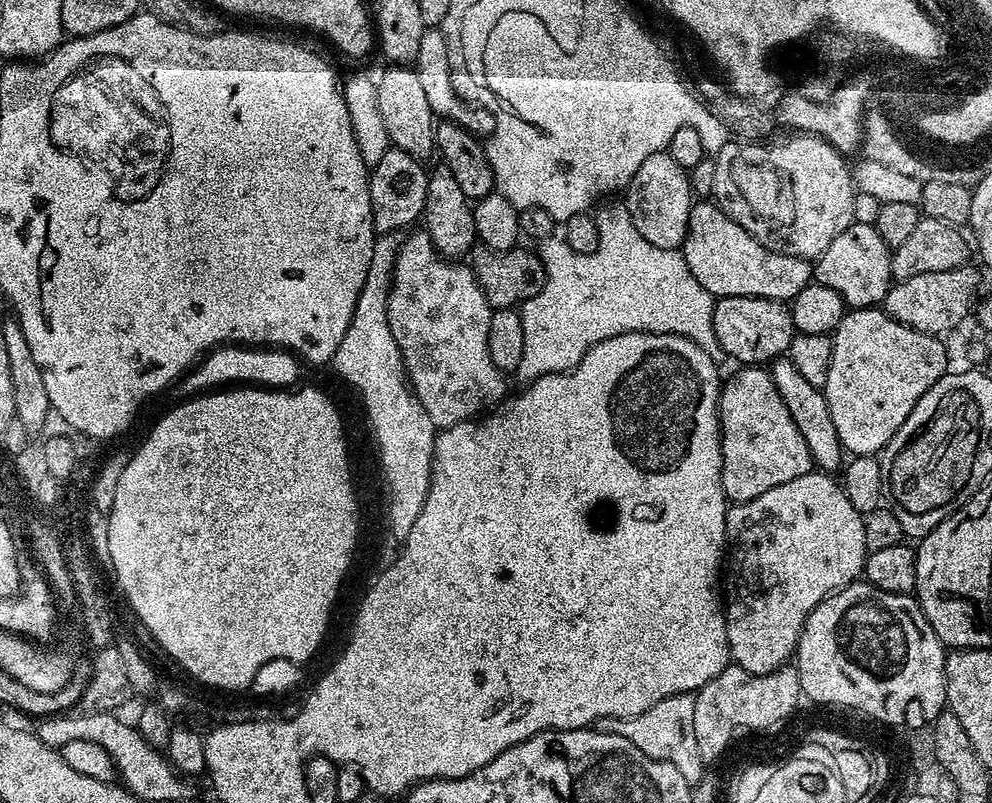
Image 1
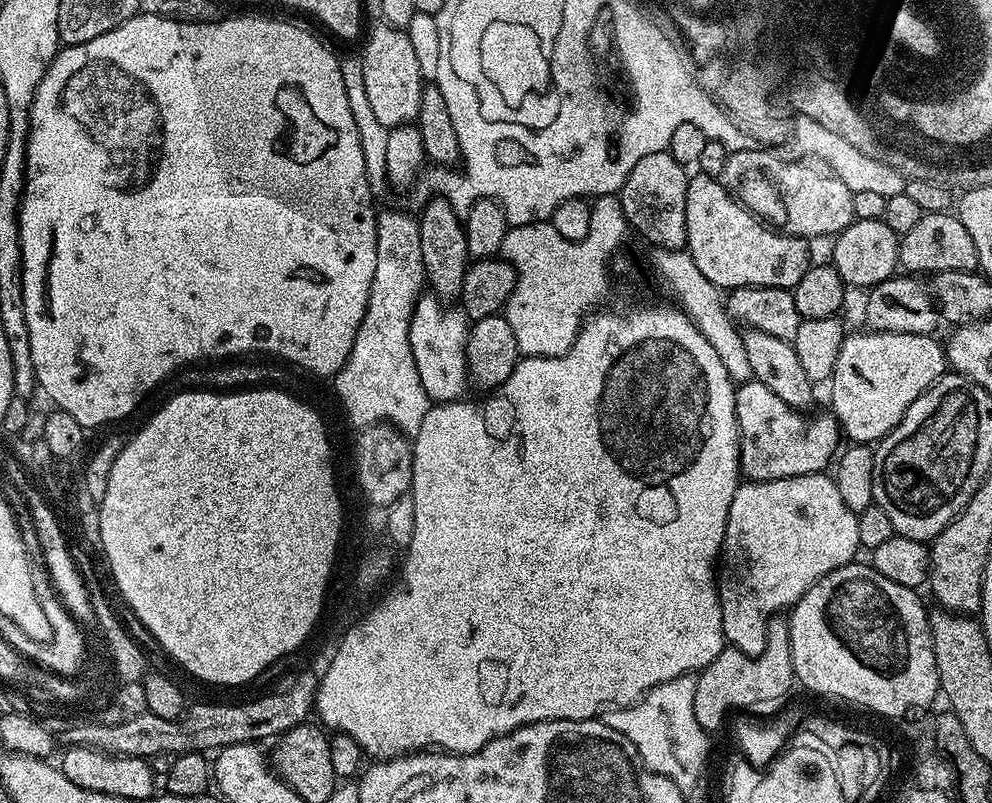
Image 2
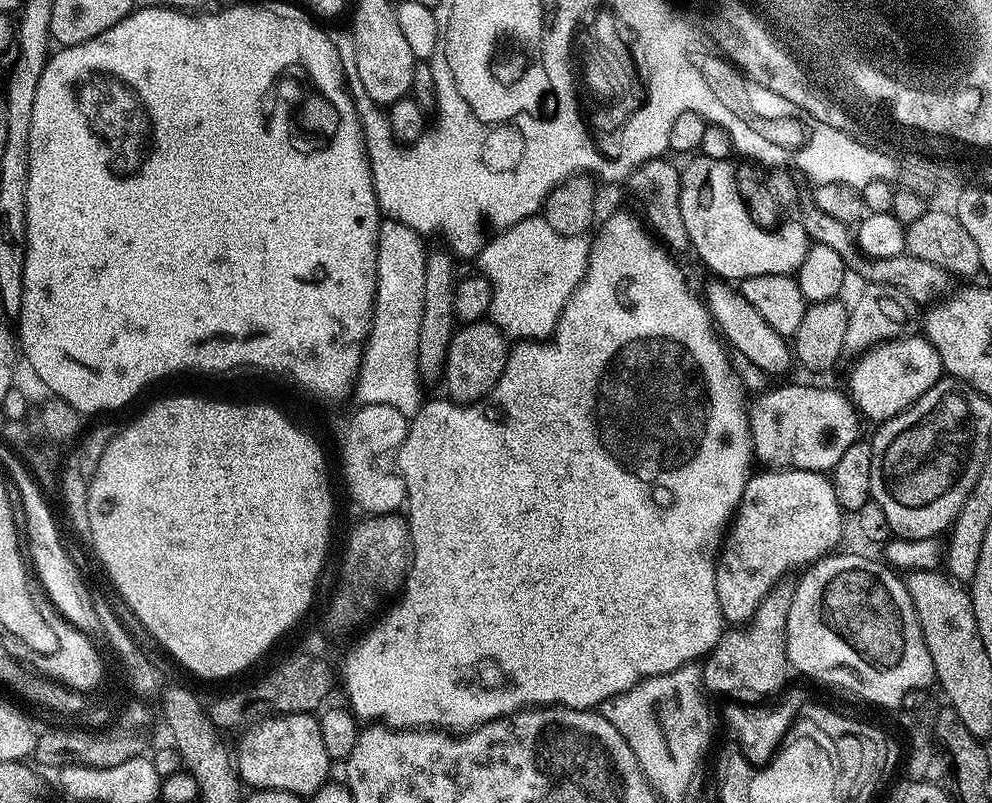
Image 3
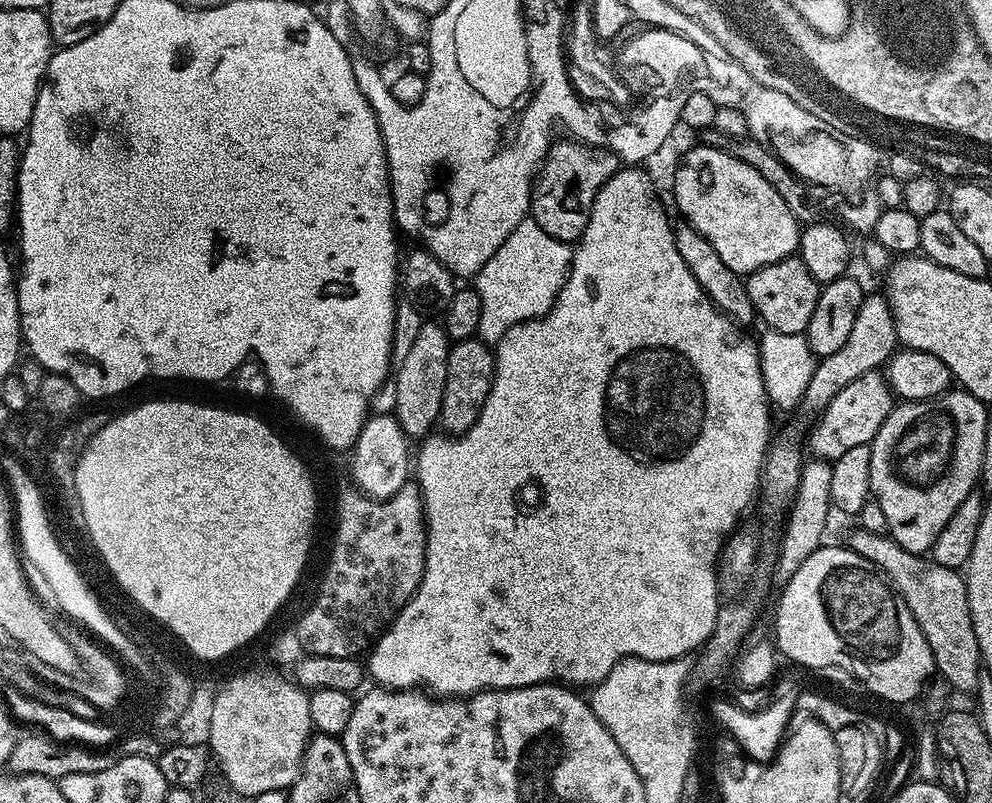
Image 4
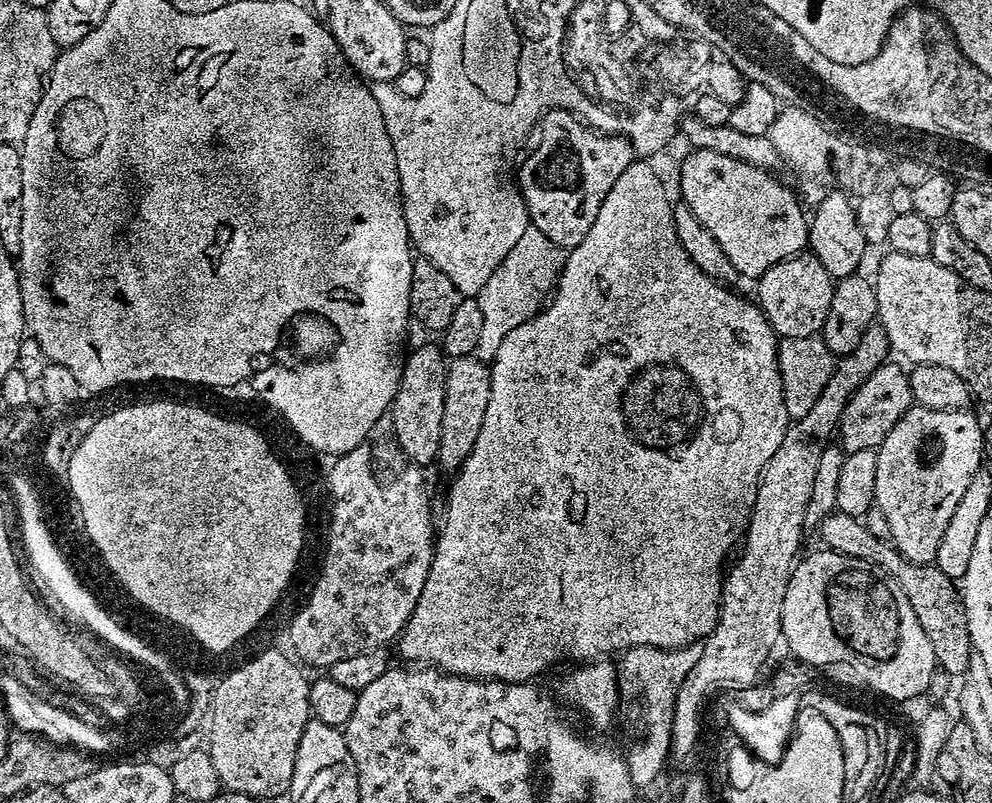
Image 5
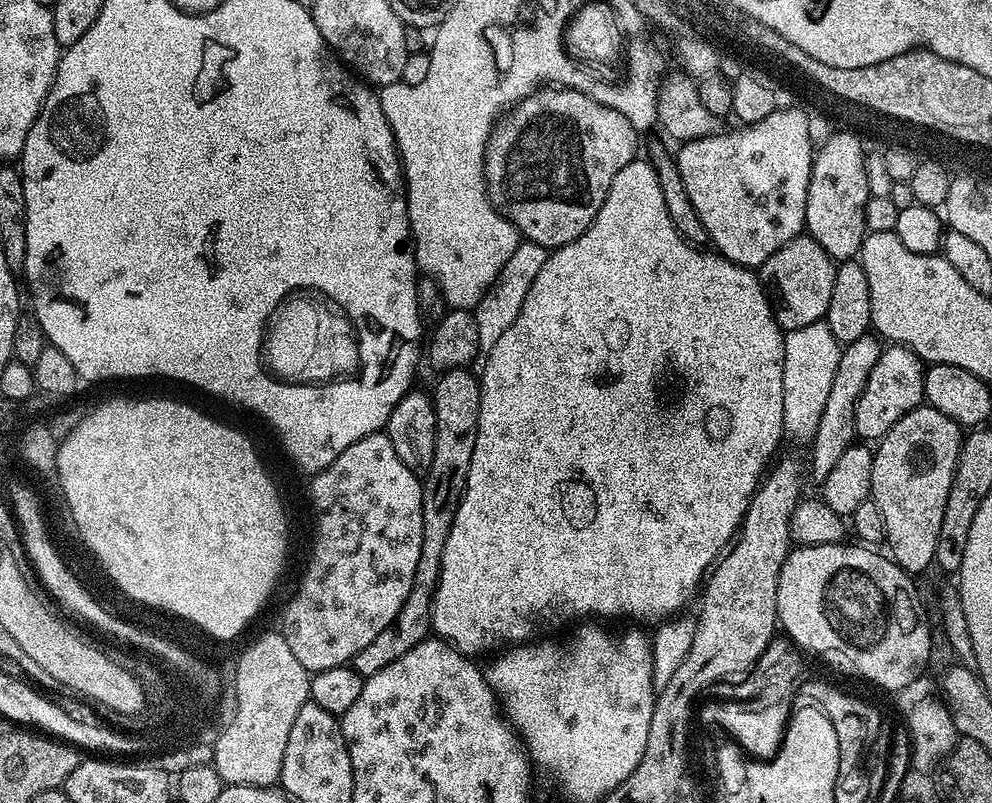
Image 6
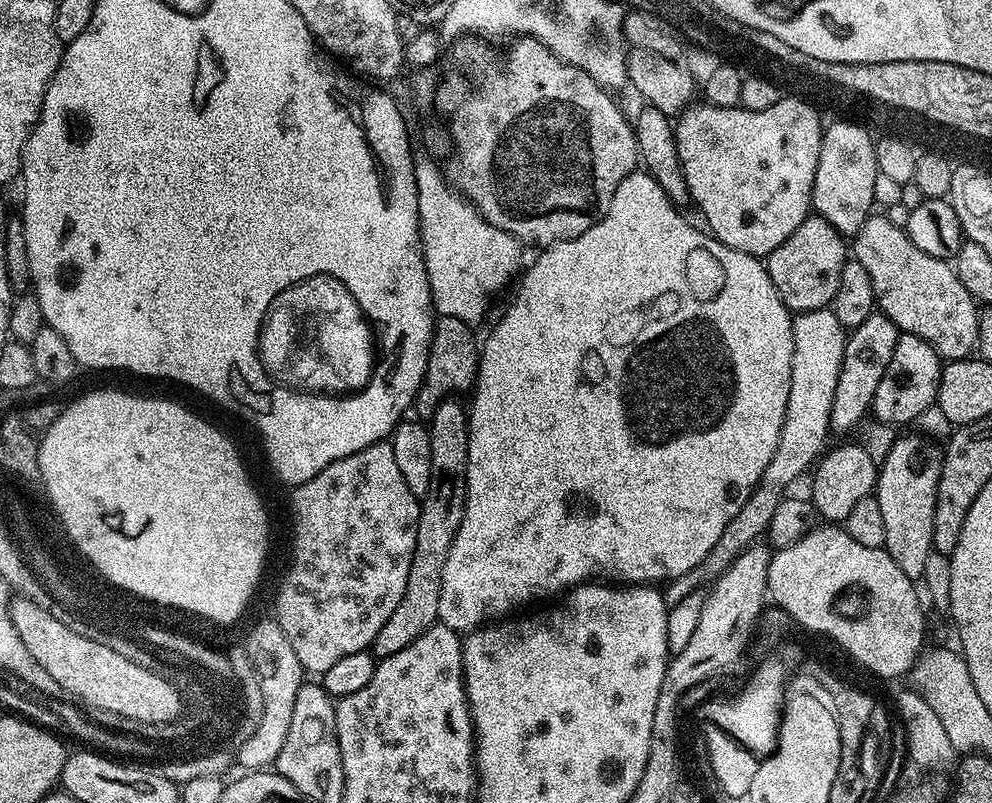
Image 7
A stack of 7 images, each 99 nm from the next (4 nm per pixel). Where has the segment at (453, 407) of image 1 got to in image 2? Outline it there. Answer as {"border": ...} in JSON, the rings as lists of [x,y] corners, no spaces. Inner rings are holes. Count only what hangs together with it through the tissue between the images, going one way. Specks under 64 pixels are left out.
{"border":[[[435,294],[421,295],[410,322],[409,338],[417,363],[418,375],[426,394],[436,404],[450,404],[461,399],[470,388],[468,375],[468,334],[470,321],[459,307],[445,306]]]}

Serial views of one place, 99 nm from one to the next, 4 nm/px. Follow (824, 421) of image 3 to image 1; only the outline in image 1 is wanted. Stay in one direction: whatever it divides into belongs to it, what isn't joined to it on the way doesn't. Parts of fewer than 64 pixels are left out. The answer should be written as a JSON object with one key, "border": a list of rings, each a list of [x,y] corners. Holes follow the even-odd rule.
{"border":[[[744,366],[723,381],[720,390],[720,481],[729,501],[743,502],[766,494],[782,482],[790,482],[802,474],[813,471],[812,455],[806,450],[806,438],[794,426],[786,402],[778,394],[771,371],[764,366]]]}

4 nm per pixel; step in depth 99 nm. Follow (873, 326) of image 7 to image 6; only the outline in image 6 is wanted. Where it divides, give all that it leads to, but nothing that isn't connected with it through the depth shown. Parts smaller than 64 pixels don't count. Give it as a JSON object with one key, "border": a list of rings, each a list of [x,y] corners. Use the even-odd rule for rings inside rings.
{"border":[[[876,334],[854,338],[854,342],[841,347],[840,357],[838,358],[838,371],[834,373],[834,382],[830,385],[830,395],[826,398],[826,406],[822,409],[822,418],[818,418],[816,433],[810,437],[810,445],[812,444],[812,476],[816,479],[816,482],[824,481],[826,474],[830,474],[830,470],[834,470],[834,466],[838,463],[838,458],[842,458],[842,454],[846,454],[846,450],[851,448],[857,439],[854,414],[858,406],[858,398],[862,398],[862,390],[866,390],[866,382],[870,378],[870,370],[874,370],[881,351],[882,340]]]}

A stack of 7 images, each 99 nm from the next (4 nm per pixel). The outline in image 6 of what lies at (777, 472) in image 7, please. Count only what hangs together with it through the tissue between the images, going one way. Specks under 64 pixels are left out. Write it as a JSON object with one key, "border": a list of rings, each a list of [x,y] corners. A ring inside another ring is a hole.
{"border":[[[824,320],[802,330],[784,332],[784,365],[782,366],[782,418],[784,431],[789,437],[807,441],[822,418],[822,409],[830,395],[830,385],[834,382],[834,373],[838,371],[838,358],[841,344]]]}

